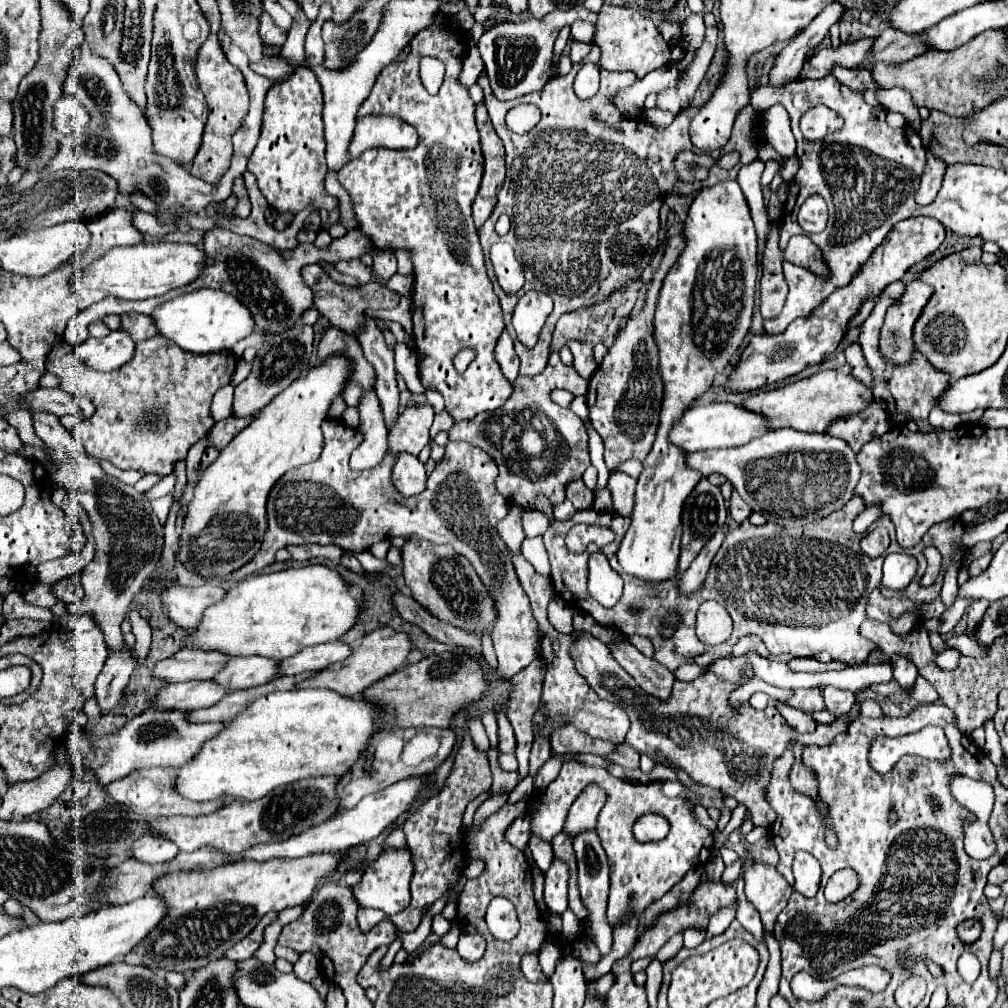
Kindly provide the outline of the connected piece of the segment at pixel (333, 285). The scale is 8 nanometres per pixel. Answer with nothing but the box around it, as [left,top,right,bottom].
[302,265,400,333]

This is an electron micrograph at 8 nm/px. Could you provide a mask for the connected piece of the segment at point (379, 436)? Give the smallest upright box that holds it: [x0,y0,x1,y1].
[350,393,388,469]

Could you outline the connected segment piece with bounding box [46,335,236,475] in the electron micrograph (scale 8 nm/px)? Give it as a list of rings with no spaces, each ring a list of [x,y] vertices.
[[[162,335],[136,343],[134,361],[120,369],[100,373],[84,363],[72,363],[70,345],[56,345],[46,363],[46,371],[60,379],[60,389],[70,395],[88,397],[96,413],[80,423],[84,449],[98,461],[110,461],[120,469],[170,475],[174,463],[184,459],[188,449],[198,443],[214,425],[210,403],[214,393],[230,383],[234,355],[194,355],[176,349]]]

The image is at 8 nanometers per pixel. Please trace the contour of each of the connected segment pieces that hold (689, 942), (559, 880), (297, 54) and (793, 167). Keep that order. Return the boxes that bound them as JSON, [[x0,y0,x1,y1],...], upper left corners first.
[[684,929,704,949],[544,859,568,915],[280,13,310,63],[780,157,800,180]]

